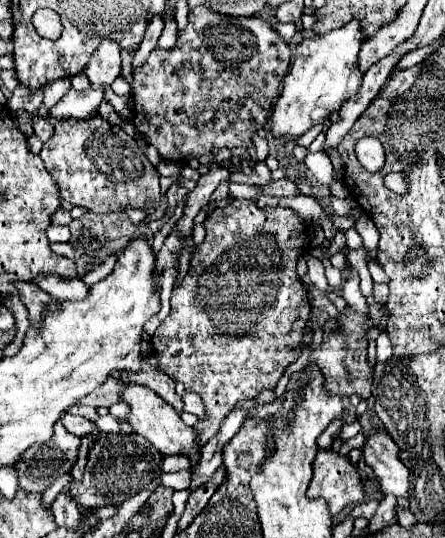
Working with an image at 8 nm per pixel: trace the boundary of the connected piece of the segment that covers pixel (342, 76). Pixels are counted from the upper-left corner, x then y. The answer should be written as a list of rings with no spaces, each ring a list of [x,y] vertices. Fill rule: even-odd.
[[[357,19],[341,29],[329,31],[321,37],[305,39],[297,45],[295,59],[283,79],[281,95],[277,97],[271,119],[269,133],[275,139],[289,137],[297,139],[307,133],[313,125],[323,123],[333,111],[337,111],[349,97],[353,97],[361,87],[361,71],[357,65],[357,53],[365,43],[365,35]]]

